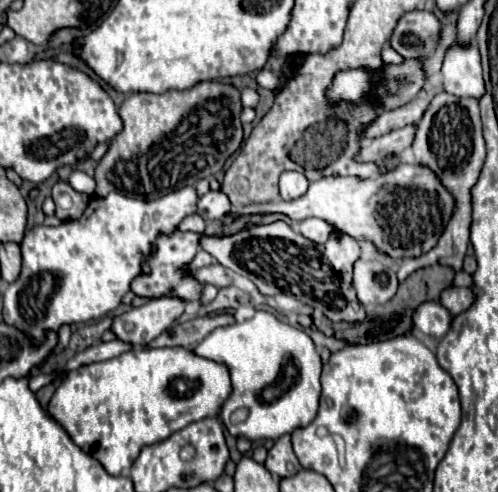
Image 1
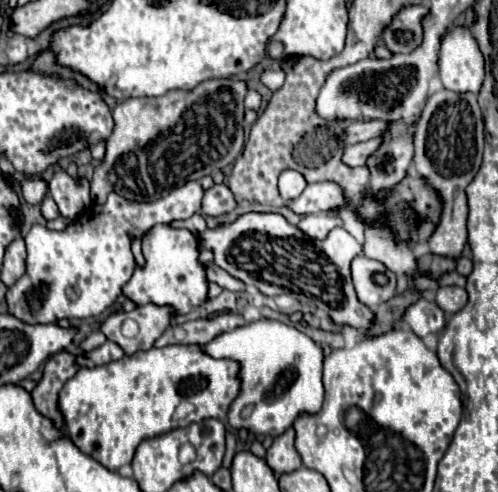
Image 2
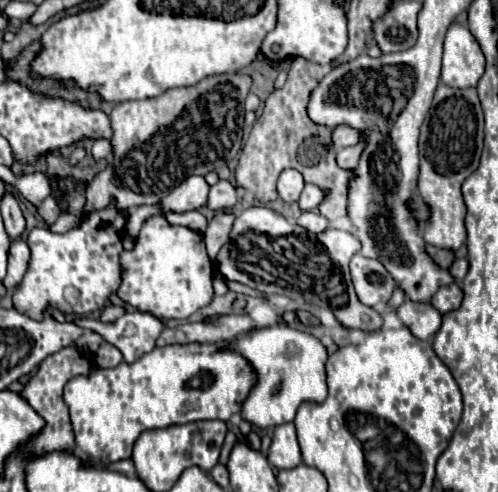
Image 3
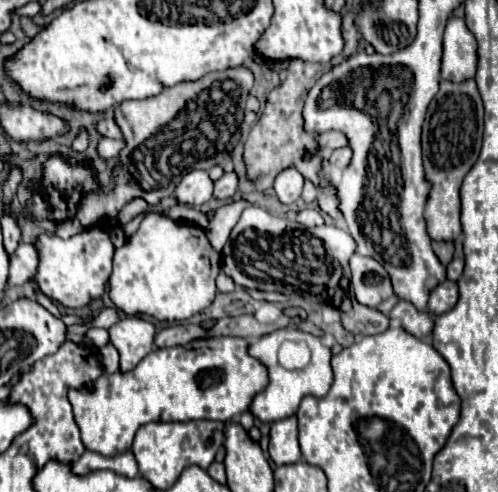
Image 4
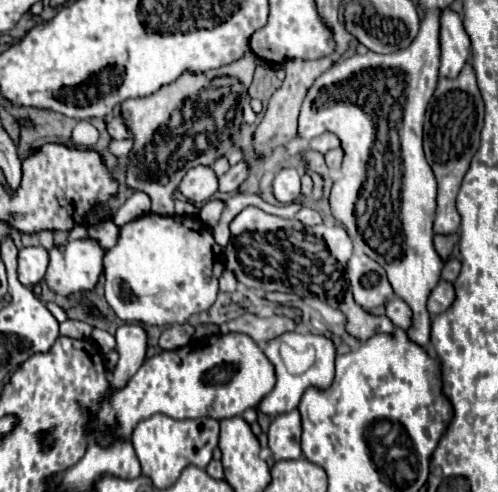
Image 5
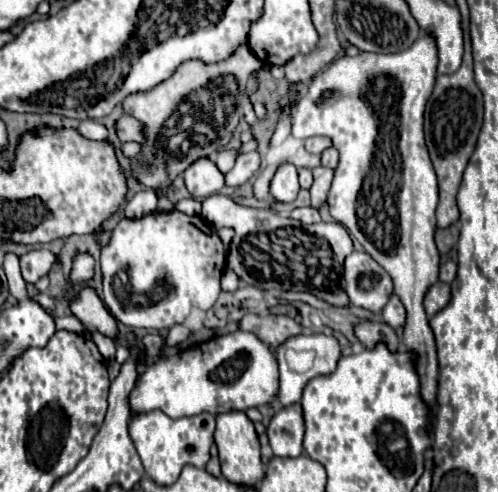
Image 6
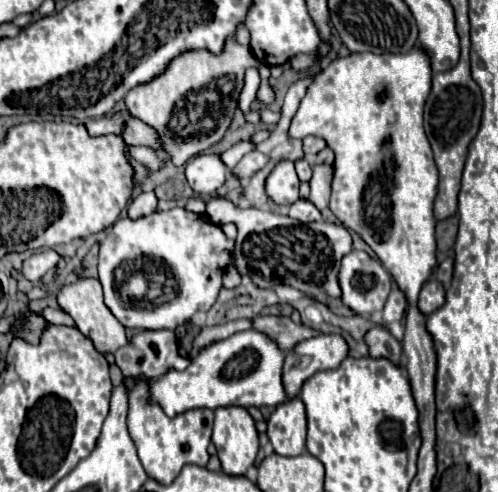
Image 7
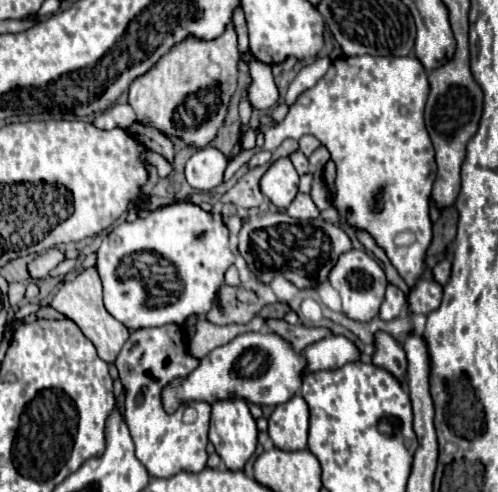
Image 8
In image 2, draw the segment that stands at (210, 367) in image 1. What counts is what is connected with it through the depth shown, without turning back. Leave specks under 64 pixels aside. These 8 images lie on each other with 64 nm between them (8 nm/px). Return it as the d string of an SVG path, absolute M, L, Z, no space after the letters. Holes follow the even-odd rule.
M164 346L152 348L148 352L138 352L134 356L124 356L122 360L98 366L80 368L74 378L70 378L60 392L60 410L64 412L66 428L70 440L88 456L104 464L108 470L118 470L132 462L136 446L144 438L152 438L174 428L184 428L192 422L206 418L224 420L228 416L230 404L240 394L240 364L236 360L216 360L204 352L202 346ZM190 404L190 412L176 418L176 410Z

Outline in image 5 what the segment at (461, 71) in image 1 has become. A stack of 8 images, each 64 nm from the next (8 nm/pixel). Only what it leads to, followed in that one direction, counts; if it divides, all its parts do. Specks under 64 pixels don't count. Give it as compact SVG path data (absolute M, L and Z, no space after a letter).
M450 8L440 16L440 76L456 78L470 56L470 38L464 30L462 16Z

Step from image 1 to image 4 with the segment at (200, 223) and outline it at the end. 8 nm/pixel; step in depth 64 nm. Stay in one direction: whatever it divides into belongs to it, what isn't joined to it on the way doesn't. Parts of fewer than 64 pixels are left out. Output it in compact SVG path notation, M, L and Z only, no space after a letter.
M180 204L180 206L174 206L170 208L168 216L176 222L192 222L192 224L200 224L200 228L206 228L208 226L208 218L206 214L202 214L198 208L194 206L186 206L186 204Z

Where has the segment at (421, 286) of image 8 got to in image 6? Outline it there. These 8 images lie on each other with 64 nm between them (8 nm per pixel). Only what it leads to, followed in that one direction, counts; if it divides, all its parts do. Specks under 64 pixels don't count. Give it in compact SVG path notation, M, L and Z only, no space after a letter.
M436 282L428 288L426 296L424 296L424 310L430 316L434 316L438 310L442 310L450 300L450 286L444 282Z

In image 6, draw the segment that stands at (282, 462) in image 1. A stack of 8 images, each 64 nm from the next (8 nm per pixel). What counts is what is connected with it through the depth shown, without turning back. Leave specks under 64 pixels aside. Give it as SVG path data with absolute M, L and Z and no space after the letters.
M300 404L280 408L268 426L274 456L300 456L304 452L304 414Z

